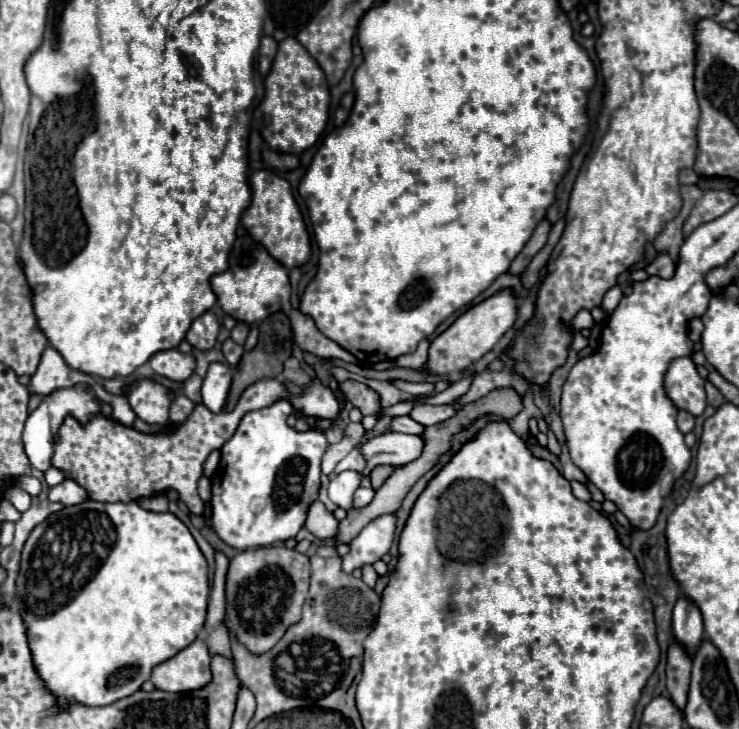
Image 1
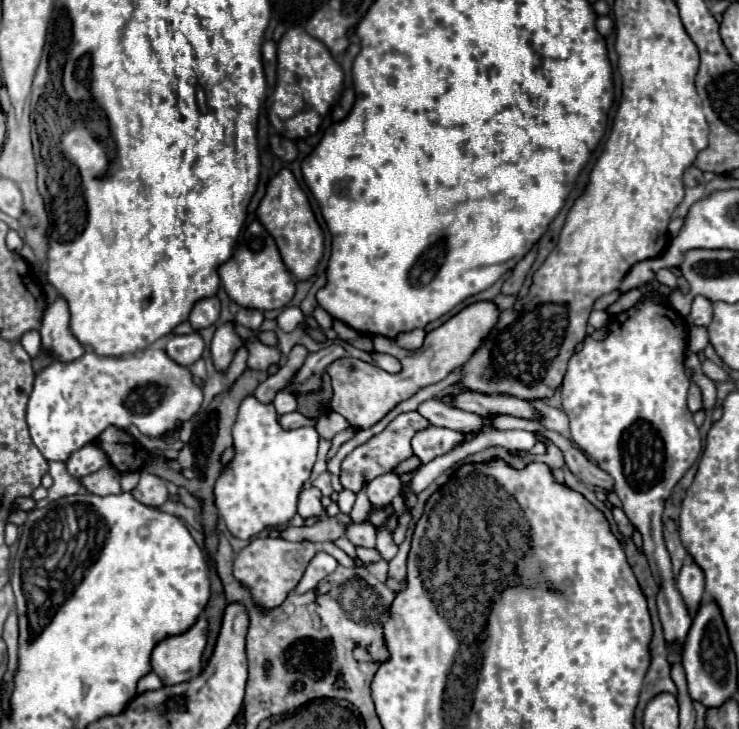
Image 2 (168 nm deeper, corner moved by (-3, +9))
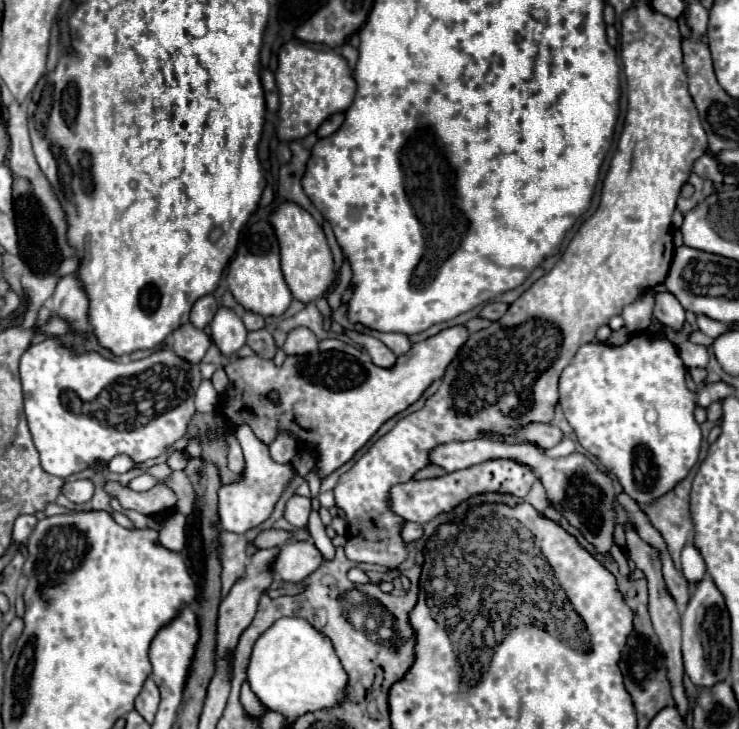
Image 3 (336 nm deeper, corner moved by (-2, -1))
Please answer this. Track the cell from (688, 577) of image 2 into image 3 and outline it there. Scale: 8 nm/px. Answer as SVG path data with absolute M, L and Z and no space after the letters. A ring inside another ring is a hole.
M691 544L691 546L685 546L683 552L681 552L681 566L683 566L683 576L689 584L697 584L705 578L705 562L699 554L699 550Z

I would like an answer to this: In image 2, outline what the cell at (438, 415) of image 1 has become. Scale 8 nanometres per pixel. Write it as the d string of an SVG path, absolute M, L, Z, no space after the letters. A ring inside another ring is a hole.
M462 392L454 398L454 406L480 416L486 414L510 414L528 420L540 420L540 412L532 408L528 400L518 400L512 396L484 396L476 392Z

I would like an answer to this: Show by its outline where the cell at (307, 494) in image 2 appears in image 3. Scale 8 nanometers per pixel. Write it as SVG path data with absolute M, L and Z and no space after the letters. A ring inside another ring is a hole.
M303 496L289 498L285 508L287 522L291 522L295 528L305 528L309 522L309 514L311 514L311 498L303 498Z

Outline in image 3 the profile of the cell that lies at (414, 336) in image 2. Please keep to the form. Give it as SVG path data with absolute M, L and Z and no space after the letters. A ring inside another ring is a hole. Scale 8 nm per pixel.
M355 326L359 332L365 332L365 334L371 334L375 338L379 338L395 356L401 356L401 354L407 354L411 350L411 342L409 342L409 336L405 334L379 334L379 332L371 332L371 330L365 330L363 326Z

